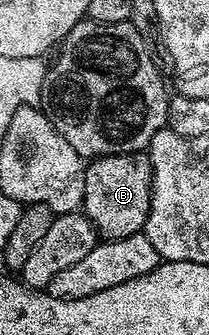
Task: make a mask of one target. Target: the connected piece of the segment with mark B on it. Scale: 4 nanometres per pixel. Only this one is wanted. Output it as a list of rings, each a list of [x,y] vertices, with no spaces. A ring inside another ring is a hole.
[[[137,152],[134,154],[103,154],[101,158],[93,158],[84,167],[84,200],[82,203],[83,213],[87,214],[88,218],[95,226],[97,235],[101,239],[111,240],[113,238],[125,238],[131,234],[141,233],[149,225],[150,215],[152,213],[152,159],[147,153]]]

